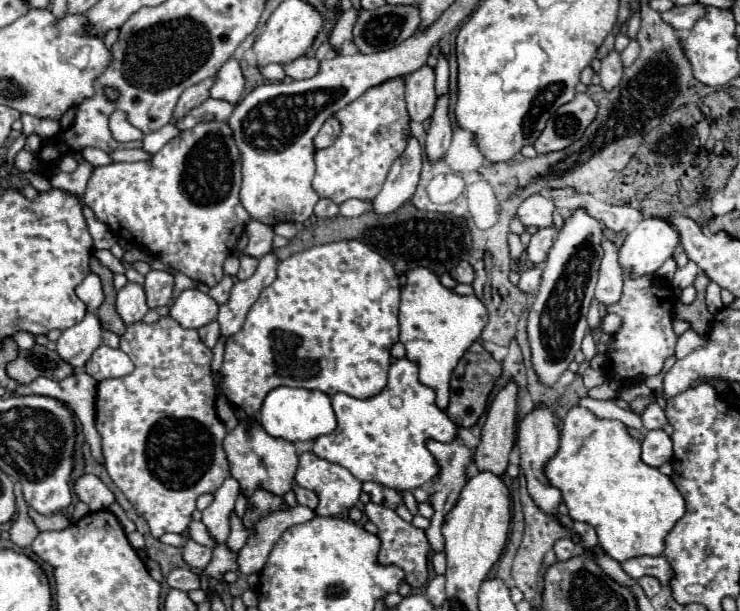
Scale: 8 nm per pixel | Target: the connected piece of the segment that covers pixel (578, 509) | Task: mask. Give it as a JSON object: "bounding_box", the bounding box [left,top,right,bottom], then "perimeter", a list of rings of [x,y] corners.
{"bounding_box":[544,407,686,561],"perimeter":[[[572,407],[568,411],[562,425],[560,449],[546,463],[544,475],[548,477],[550,485],[562,491],[562,501],[568,507],[568,515],[574,521],[592,525],[598,535],[598,545],[616,561],[626,561],[638,555],[660,555],[664,551],[664,537],[686,511],[684,499],[670,477],[642,463],[640,441],[628,435],[626,425],[620,421],[598,419],[584,407]]]}

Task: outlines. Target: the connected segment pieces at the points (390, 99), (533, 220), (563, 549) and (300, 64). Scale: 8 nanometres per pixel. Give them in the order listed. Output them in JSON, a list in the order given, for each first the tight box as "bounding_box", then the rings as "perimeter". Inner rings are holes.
[{"bounding_box":[312,79,410,205],"perimeter":[[[390,79],[378,87],[368,89],[362,97],[346,105],[336,113],[338,121],[342,123],[342,133],[336,139],[334,145],[328,149],[316,151],[316,175],[312,181],[312,187],[320,197],[332,199],[336,205],[344,203],[346,199],[374,199],[386,179],[386,173],[396,157],[402,155],[406,147],[406,139],[410,133],[410,117],[406,111],[406,101],[404,101],[404,79]]]},{"bounding_box":[518,193,554,227],"perimeter":[[[536,193],[518,207],[518,219],[524,223],[524,227],[530,227],[530,225],[550,227],[552,211],[554,211],[554,203],[546,195]]]},{"bounding_box":[554,537,578,561],"perimeter":[[[562,537],[562,539],[558,539],[556,545],[554,545],[554,553],[556,553],[558,561],[570,559],[576,551],[578,551],[578,547],[576,547],[576,543],[574,543],[570,537]]]},{"bounding_box":[284,57,320,79],"perimeter":[[[298,57],[296,61],[284,65],[284,69],[286,75],[290,75],[292,79],[308,79],[320,71],[320,63],[312,57]]]}]

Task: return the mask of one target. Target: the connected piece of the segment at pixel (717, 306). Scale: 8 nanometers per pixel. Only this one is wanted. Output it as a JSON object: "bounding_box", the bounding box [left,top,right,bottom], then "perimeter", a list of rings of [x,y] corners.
{"bounding_box":[706,283,724,313],"perimeter":[[[710,283],[706,289],[706,305],[708,305],[710,313],[718,313],[724,307],[724,303],[720,299],[720,287],[716,283]]]}

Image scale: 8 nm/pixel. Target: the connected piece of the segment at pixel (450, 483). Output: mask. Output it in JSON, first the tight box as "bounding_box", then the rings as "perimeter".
{"bounding_box":[414,435,472,551],"perimeter":[[[456,435],[456,437],[454,437],[452,441],[448,441],[448,443],[440,443],[440,441],[428,439],[428,441],[426,441],[426,447],[428,447],[428,451],[436,457],[436,461],[438,461],[438,465],[440,465],[440,471],[438,471],[438,475],[436,475],[436,479],[434,479],[432,483],[428,483],[426,487],[414,489],[414,497],[416,497],[416,503],[428,503],[428,505],[432,505],[434,515],[432,515],[432,519],[430,519],[430,527],[426,529],[426,537],[428,537],[428,541],[430,541],[432,551],[442,551],[442,549],[444,549],[444,537],[442,537],[442,533],[440,533],[440,527],[442,527],[442,521],[444,521],[446,513],[454,507],[454,503],[456,503],[460,491],[464,489],[464,485],[466,485],[466,481],[468,481],[468,467],[470,467],[470,463],[472,463],[472,449],[464,445],[464,441],[462,441],[460,435]]]}

